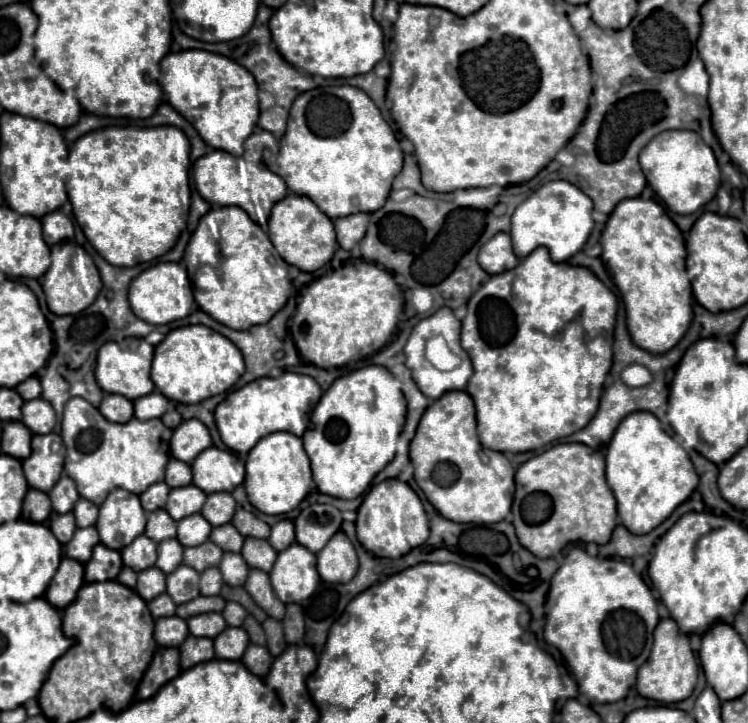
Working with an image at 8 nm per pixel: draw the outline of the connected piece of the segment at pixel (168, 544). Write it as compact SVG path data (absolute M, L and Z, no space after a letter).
M167 538L165 542L159 542L157 544L157 562L155 566L159 570L163 570L165 574L173 572L181 560L183 560L183 546L177 542L177 538Z

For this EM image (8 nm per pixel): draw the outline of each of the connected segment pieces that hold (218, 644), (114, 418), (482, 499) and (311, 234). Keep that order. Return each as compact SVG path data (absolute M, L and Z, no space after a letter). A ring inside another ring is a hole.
M227 626L215 640L215 656L217 658L225 658L225 660L241 660L247 644L249 644L249 636L243 628L235 628L235 626Z
M105 394L99 410L111 422L129 422L133 418L133 402L119 394Z
M453 390L449 394L443 394L439 400L435 400L423 414L417 434L411 440L411 462L415 466L415 480L417 486L423 490L427 500L439 510L441 516L453 522L467 522L467 524L495 524L507 518L511 512L511 502L515 494L513 476L515 470L511 462L507 462L505 454L485 450L477 438L475 432L475 406L473 398L469 398L467 392Z
M289 194L277 202L277 206L273 206L269 216L269 238L281 258L303 272L315 272L317 268L325 266L333 258L337 246L331 218L321 212L313 200L297 194Z

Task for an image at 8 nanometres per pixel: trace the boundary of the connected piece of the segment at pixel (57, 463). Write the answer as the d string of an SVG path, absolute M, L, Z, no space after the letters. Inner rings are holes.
M35 434L31 442L31 456L23 462L29 486L49 492L63 472L63 458L65 444L59 434Z

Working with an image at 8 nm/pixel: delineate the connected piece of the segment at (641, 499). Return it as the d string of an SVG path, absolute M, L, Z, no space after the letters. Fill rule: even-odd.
M651 412L629 414L617 426L607 446L607 484L617 498L617 520L631 534L647 534L657 528L699 484L689 454L675 442Z

